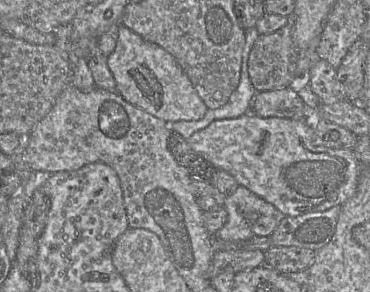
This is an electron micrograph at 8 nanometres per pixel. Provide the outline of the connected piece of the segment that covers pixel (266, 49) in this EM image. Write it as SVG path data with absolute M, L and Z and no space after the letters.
M292 21L271 34L259 34L247 61L257 92L288 87L295 75L298 50L292 40Z

